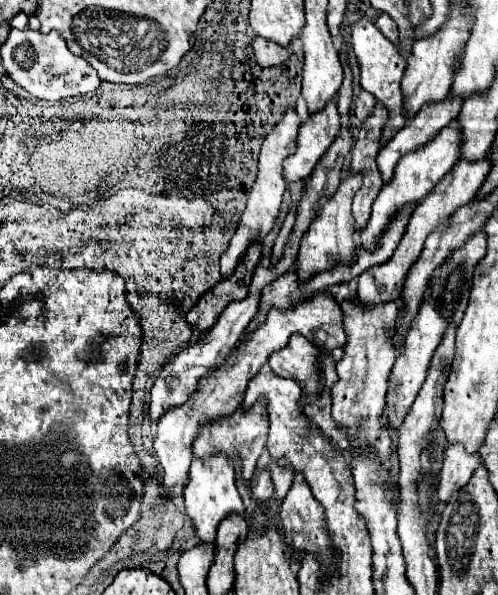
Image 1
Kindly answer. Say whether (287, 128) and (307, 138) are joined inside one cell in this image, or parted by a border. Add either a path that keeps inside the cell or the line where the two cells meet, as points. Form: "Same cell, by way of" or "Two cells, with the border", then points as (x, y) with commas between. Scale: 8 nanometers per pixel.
Two cells, with the border (288, 182), (285, 178), (285, 169), (283, 166), (283, 162), (288, 157), (291, 157), (295, 153), (295, 150), (297, 149), (297, 134), (301, 122)

